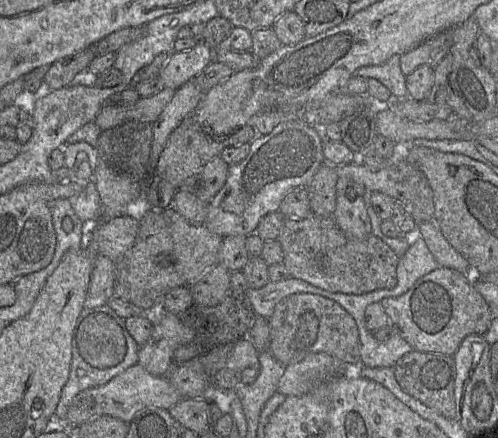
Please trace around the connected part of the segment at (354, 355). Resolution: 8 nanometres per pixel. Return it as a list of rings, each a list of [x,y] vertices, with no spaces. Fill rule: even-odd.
[[[296,293],[283,298],[275,306],[269,320],[270,353],[288,366],[312,353],[326,352],[350,369],[361,365],[359,331],[354,318],[337,302],[310,294]]]

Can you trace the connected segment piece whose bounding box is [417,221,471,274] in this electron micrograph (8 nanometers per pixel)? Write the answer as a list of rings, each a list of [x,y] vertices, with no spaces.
[[[433,221],[418,224],[417,235],[424,239],[439,266],[455,269],[464,274],[471,271],[468,260],[449,244]]]

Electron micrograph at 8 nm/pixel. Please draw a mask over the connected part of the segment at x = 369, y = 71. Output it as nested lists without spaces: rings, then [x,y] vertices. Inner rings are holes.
[[[393,55],[381,65],[361,67],[354,72],[354,76],[376,79],[389,89],[394,100],[406,99],[408,92],[400,69],[400,56]]]

